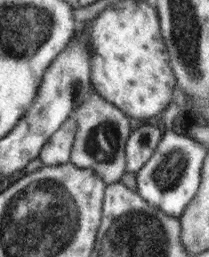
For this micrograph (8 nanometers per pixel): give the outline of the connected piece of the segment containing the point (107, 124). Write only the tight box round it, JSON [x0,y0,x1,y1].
[70,92,129,183]

